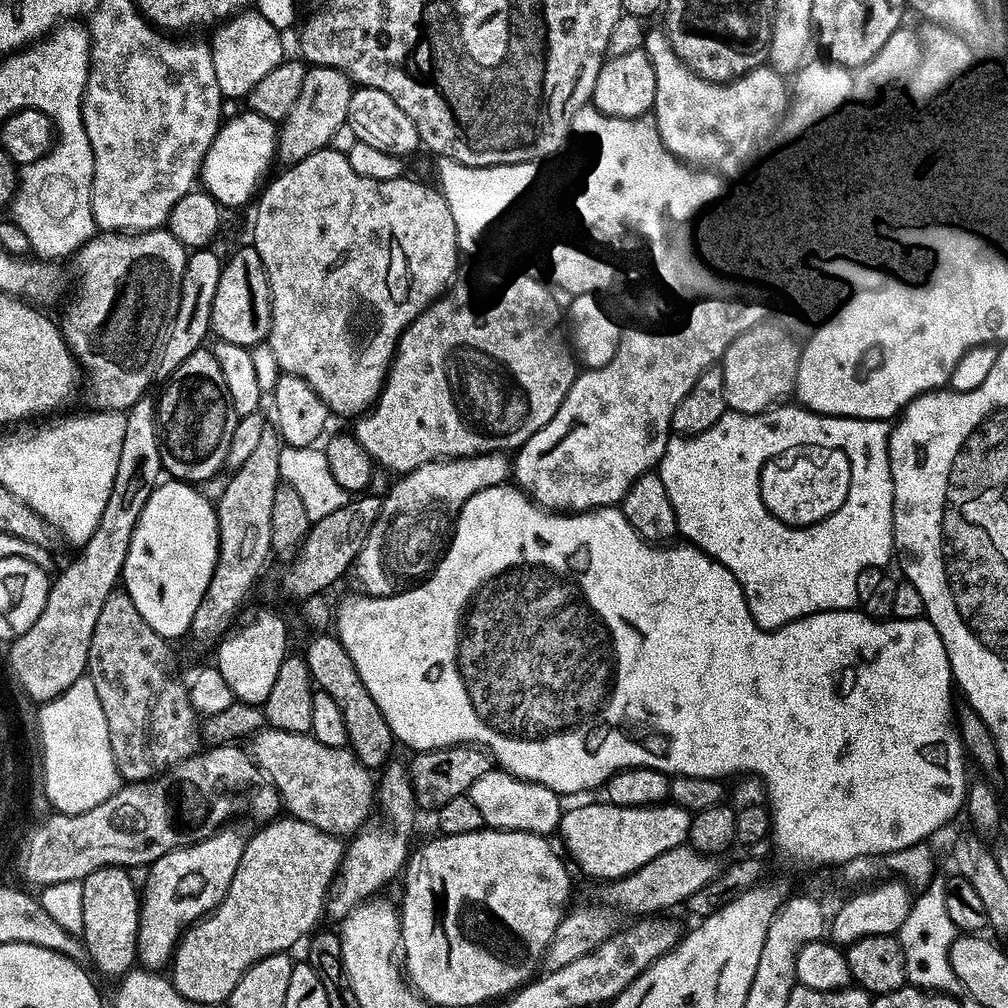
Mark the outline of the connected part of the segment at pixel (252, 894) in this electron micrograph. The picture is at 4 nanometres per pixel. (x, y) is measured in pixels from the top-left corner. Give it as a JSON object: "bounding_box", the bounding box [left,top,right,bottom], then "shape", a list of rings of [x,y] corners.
{"bounding_box":[170,818,346,1006],"shape":[[[277,818],[261,828],[264,829],[253,840],[251,837],[250,856],[242,858],[226,898],[216,905],[215,912],[185,932],[170,965],[170,979],[176,986],[176,992],[198,1006],[227,1005],[238,982],[254,965],[262,962],[266,954],[278,956],[291,953],[291,948],[303,936],[311,937],[321,927],[320,919],[325,919],[329,892],[337,883],[346,855],[345,841],[293,818]]]}

